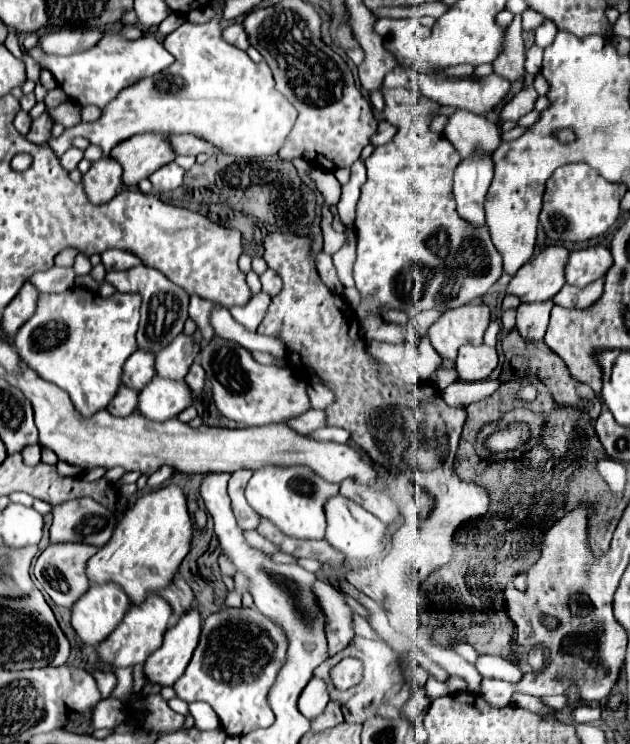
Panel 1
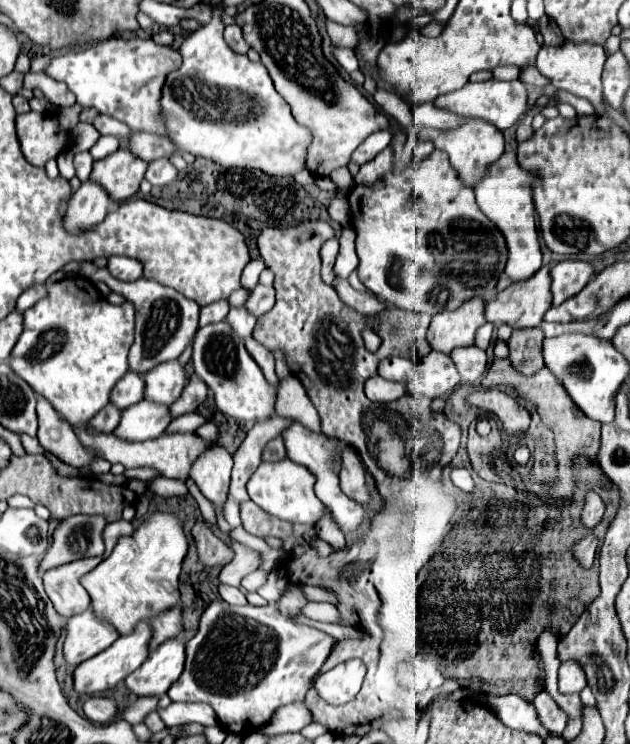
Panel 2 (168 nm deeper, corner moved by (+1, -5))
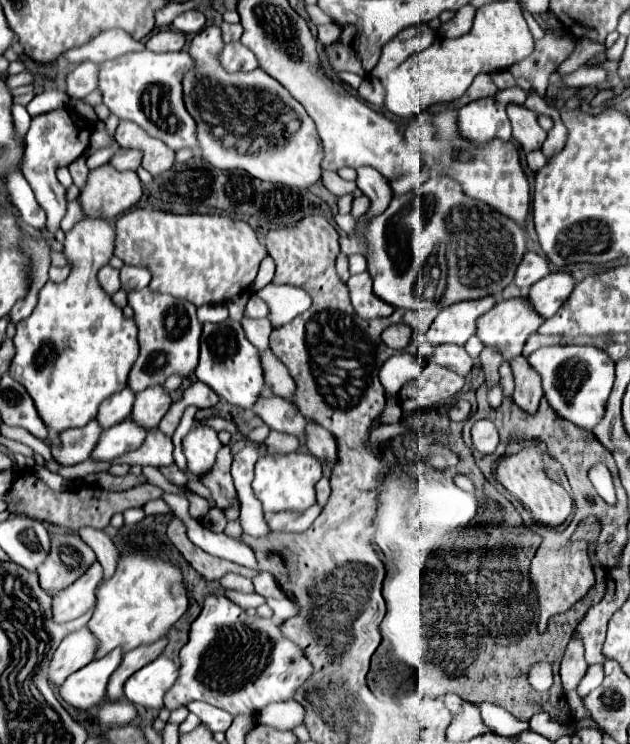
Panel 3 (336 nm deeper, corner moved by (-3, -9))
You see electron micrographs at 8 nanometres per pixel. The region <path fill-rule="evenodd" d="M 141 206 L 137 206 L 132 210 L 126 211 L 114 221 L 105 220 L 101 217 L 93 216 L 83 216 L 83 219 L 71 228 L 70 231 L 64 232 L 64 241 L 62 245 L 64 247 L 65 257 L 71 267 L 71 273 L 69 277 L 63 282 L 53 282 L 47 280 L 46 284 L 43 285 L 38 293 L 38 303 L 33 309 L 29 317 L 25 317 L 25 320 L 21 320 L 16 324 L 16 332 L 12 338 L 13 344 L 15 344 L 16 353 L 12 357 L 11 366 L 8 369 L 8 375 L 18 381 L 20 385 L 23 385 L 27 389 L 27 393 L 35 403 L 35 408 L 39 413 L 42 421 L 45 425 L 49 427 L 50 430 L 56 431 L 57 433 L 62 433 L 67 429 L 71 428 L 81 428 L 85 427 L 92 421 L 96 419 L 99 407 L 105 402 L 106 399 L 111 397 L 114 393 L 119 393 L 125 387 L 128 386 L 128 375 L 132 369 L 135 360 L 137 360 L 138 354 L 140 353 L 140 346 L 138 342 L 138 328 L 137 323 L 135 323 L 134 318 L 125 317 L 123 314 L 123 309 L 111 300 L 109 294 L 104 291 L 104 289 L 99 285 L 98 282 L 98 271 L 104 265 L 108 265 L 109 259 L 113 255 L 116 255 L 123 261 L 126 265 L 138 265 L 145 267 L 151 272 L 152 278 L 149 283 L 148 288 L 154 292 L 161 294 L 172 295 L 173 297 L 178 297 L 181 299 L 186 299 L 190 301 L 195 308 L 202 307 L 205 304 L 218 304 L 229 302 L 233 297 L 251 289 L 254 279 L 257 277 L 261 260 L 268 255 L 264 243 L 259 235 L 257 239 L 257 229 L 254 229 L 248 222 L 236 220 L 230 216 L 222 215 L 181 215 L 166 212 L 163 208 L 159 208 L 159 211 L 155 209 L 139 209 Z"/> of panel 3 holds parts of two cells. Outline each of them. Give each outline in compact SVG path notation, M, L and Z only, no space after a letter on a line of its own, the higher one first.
M137 206L132 210L126 211L118 218L114 219L113 225L115 230L114 239L114 250L113 253L126 265L138 265L145 267L151 272L152 278L149 283L148 288L154 292L161 294L172 295L173 297L178 297L181 299L186 299L190 301L195 308L202 307L205 304L218 304L229 302L233 297L251 289L254 279L257 277L261 260L268 255L264 243L259 235L257 239L257 229L254 229L248 222L236 220L230 216L222 215L181 215L166 212L163 208L159 208L159 211L155 209L139 209L141 206Z
M83 216L70 231L64 232L62 245L71 273L63 282L47 280L38 293L35 309L16 324L17 331L12 338L16 353L8 375L27 389L39 417L50 430L59 434L67 429L85 427L96 419L102 403L128 386L129 372L140 353L137 323L134 318L125 317L123 309L113 303L98 282L99 269L108 265L114 255L114 228L113 221Z

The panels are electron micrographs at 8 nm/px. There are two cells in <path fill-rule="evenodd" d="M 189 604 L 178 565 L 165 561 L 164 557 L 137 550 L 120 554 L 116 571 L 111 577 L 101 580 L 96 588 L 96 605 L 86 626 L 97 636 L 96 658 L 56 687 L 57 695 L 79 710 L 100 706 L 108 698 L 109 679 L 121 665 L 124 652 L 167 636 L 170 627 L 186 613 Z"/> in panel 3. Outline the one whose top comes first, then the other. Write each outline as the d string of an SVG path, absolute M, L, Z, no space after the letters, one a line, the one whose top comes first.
M142 551L120 554L116 571L111 577L101 580L96 588L96 605L92 610L87 628L97 636L98 648L96 658L103 657L115 648L122 648L124 652L131 651L140 645L154 643L163 636L167 636L170 627L186 613L189 598L183 583L181 568L172 561L165 561L164 557L154 556Z
M115 648L107 655L95 658L56 687L57 695L79 710L100 706L108 698L109 679L118 669L118 665L121 665L123 655L122 648Z

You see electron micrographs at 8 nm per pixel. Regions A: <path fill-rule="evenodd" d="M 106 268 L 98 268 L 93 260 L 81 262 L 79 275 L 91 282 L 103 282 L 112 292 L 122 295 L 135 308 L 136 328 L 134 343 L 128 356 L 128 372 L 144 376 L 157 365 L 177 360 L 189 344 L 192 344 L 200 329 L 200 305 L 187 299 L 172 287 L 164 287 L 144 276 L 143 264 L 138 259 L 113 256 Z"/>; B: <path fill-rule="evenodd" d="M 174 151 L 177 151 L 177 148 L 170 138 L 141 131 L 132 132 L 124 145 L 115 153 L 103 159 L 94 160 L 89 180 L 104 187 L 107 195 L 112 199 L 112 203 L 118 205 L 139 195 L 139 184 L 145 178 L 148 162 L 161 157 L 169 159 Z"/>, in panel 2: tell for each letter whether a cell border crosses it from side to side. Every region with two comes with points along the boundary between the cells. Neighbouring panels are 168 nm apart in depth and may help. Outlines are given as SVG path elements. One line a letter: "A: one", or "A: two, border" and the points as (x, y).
A: two, border (107, 267), (108, 272), (120, 280), (135, 280), (143, 276)
B: two, border (124, 144), (133, 155), (147, 162)

